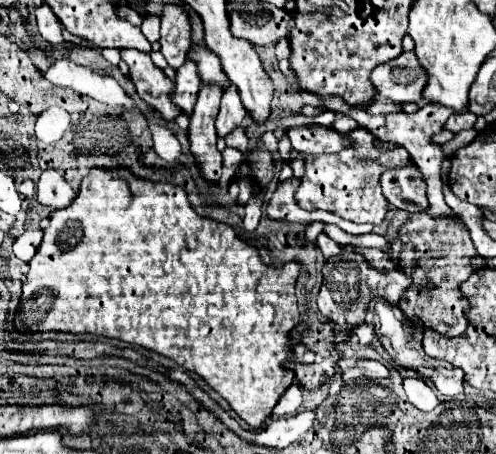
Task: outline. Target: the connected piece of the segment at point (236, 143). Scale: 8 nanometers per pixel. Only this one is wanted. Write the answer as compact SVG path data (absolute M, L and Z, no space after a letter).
M240 127L238 131L232 131L228 137L226 137L226 147L234 147L242 153L248 151L248 137L244 135L244 127Z

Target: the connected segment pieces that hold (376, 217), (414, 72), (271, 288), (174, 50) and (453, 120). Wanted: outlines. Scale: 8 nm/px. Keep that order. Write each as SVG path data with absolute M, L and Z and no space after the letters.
M356 129L348 133L352 147L332 153L332 155L306 155L306 173L296 191L296 201L302 209L324 209L332 211L342 219L354 223L378 225L388 213L388 201L380 189L380 175L388 169L400 169L408 163L406 149L378 151L374 147L374 135L366 129Z
M404 51L398 59L378 65L370 79L378 91L378 99L392 103L420 103L428 83L428 75L414 51Z
M92 169L78 191L78 197L72 201L70 207L54 211L50 217L50 225L44 229L44 239L28 263L30 271L26 273L26 281L22 285L20 305L14 317L14 329L20 333L40 333L40 331L66 331L66 333L90 333L110 339L120 339L136 347L144 347L158 355L174 359L180 367L200 375L214 391L218 391L238 413L238 417L248 423L250 427L260 427L272 413L278 399L284 391L294 383L294 373L288 371L284 365L292 359L292 349L288 347L290 331L298 325L294 321L294 307L296 303L296 277L300 273L300 263L290 261L282 269L264 265L260 261L258 249L244 243L232 227L216 223L212 219L198 217L188 203L186 191L182 187L174 187L170 183L152 183L136 179L128 169Z
M166 5L162 15L162 55L168 65L176 71L186 61L186 51L190 49L190 19L178 5Z
M456 113L456 115L452 115L446 123L444 123L444 127L442 129L446 129L446 131L452 131L452 133L458 133L458 131L462 131L462 129L470 129L472 125L474 125L474 121L476 121L476 115L474 113Z

